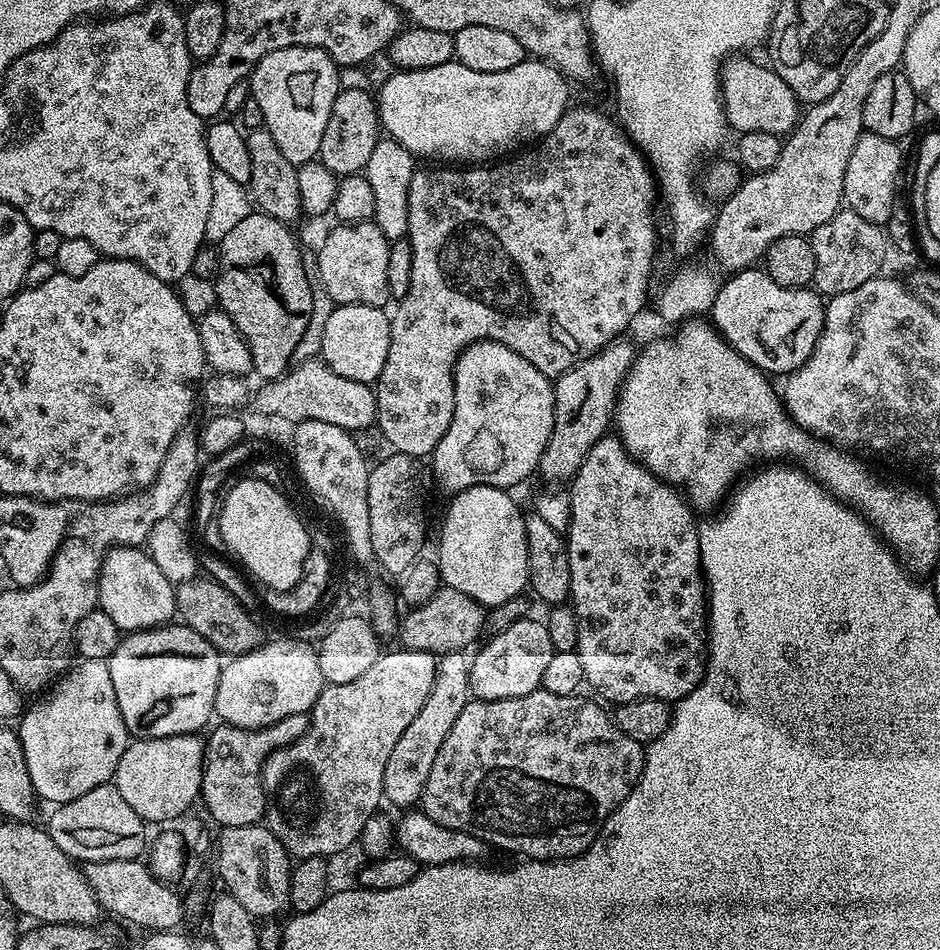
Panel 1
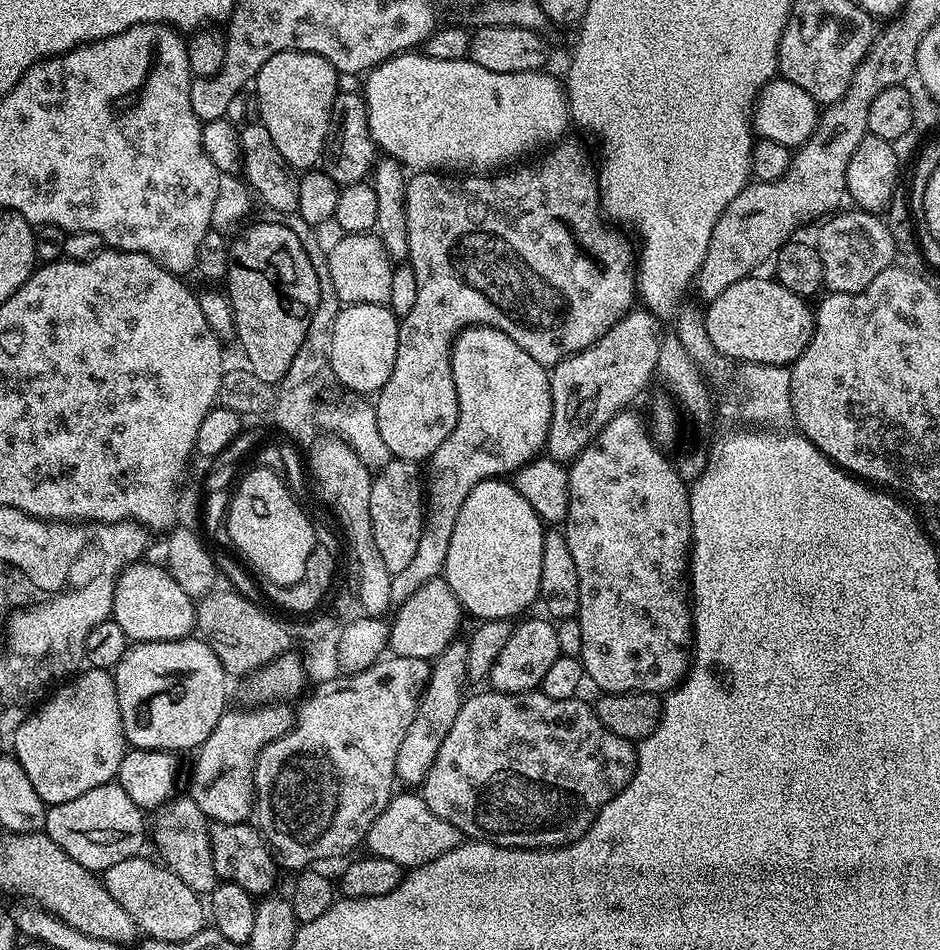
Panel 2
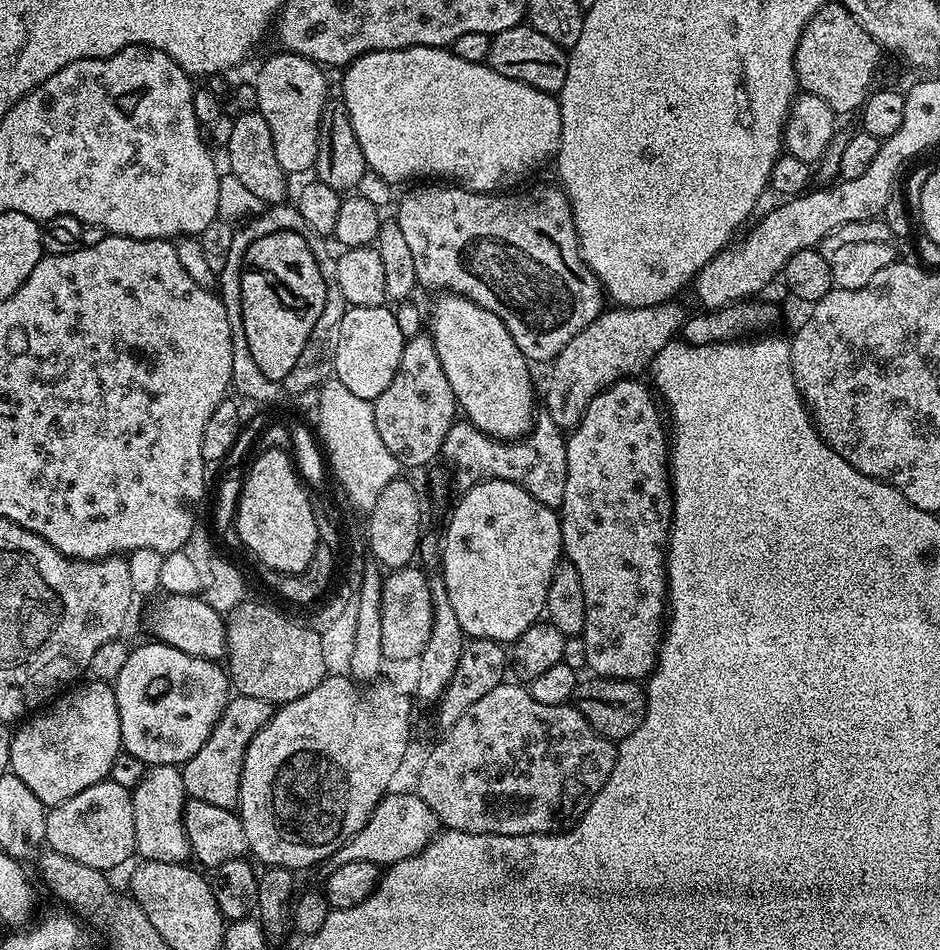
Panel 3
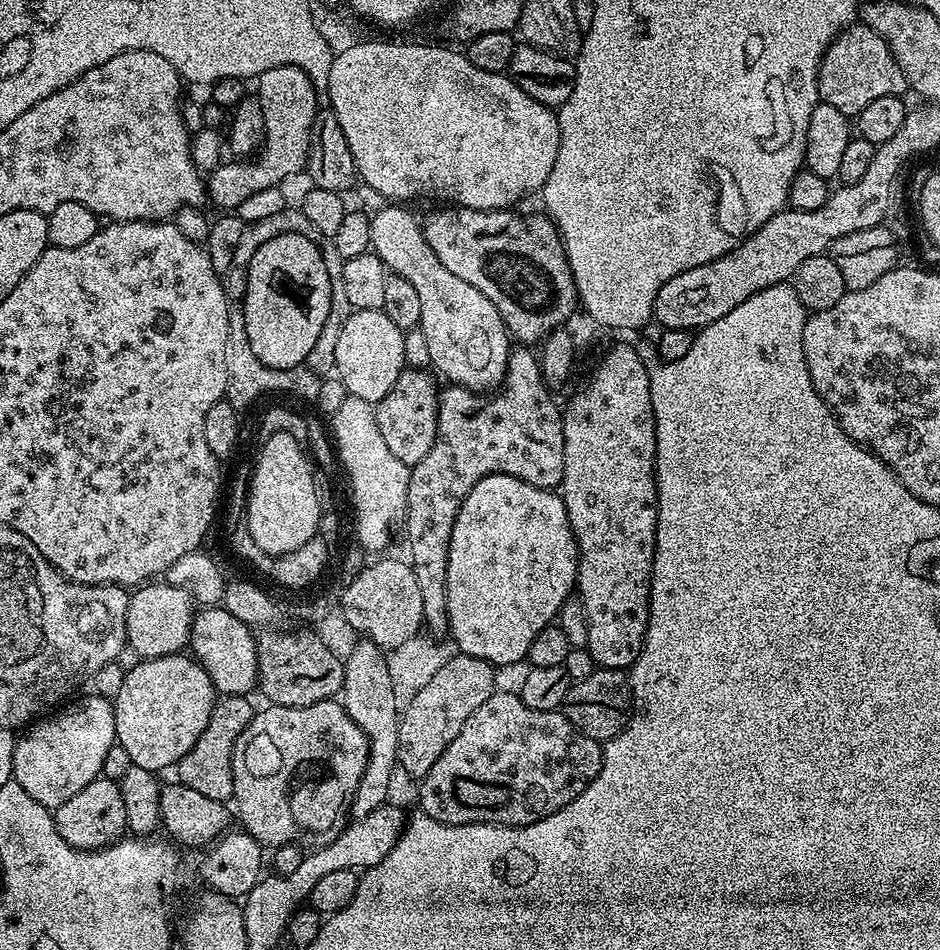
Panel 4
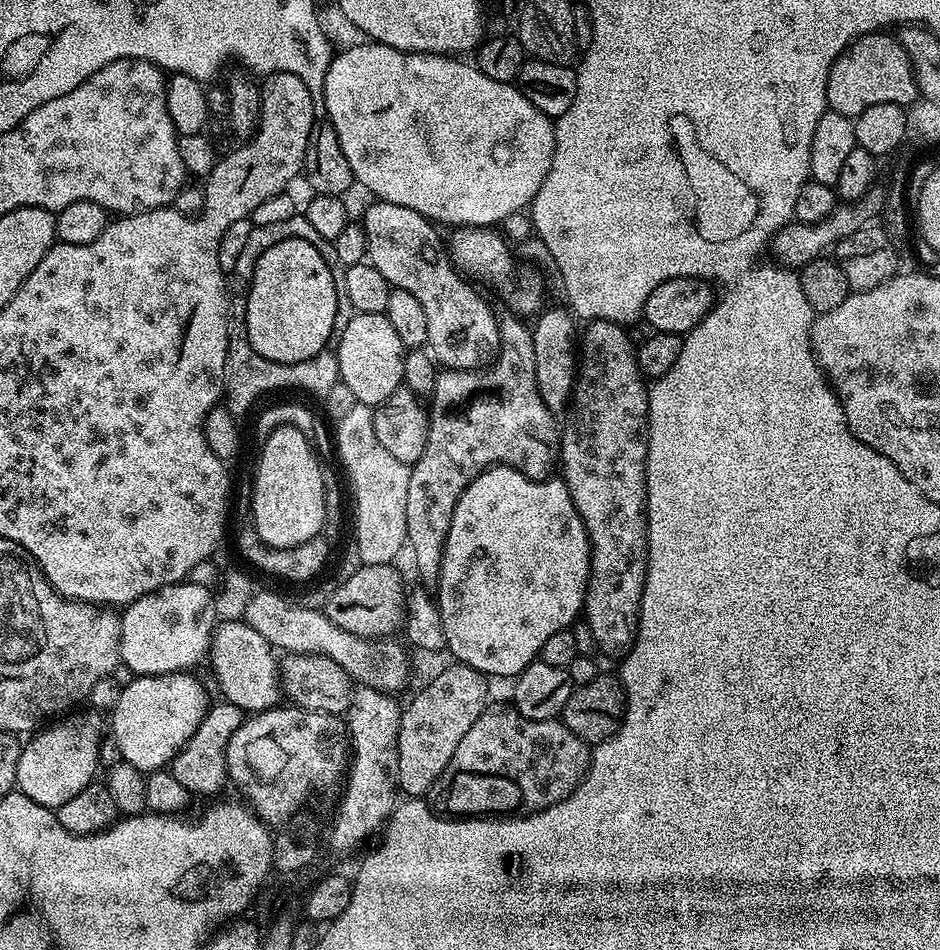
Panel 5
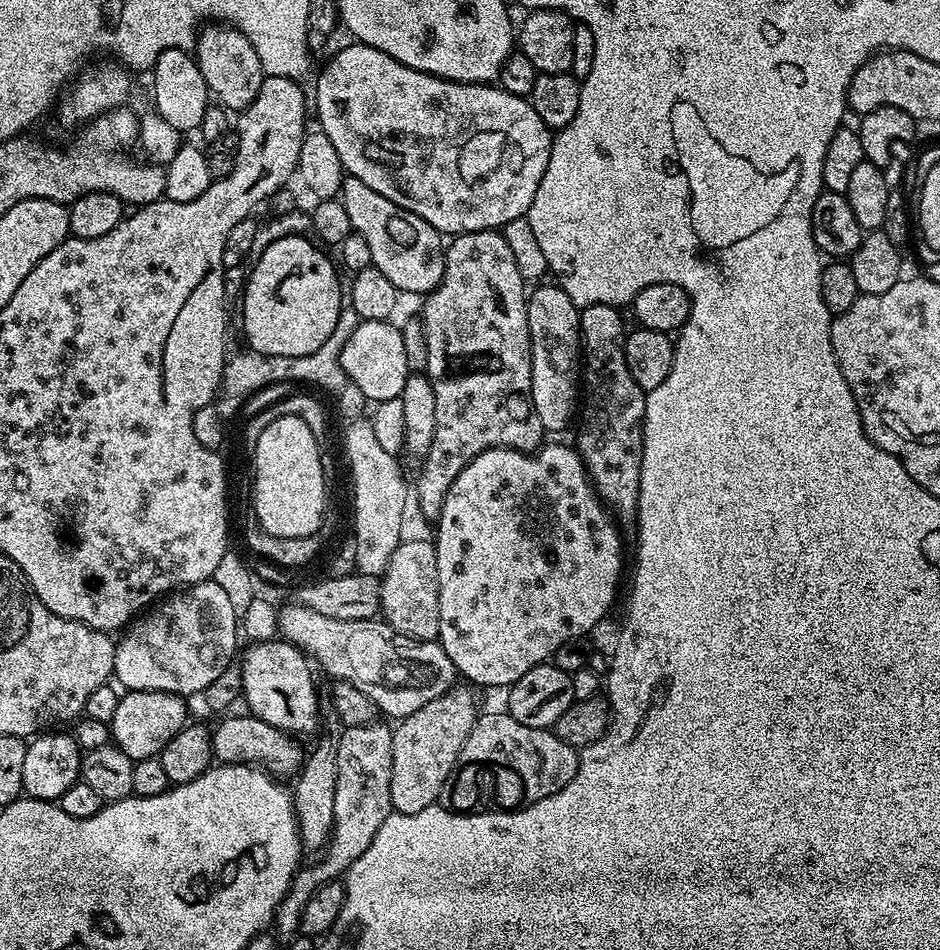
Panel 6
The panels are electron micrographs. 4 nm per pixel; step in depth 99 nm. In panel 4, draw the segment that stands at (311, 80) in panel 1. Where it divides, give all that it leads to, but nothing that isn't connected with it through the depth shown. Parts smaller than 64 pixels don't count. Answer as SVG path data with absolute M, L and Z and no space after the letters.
M274 66L274 70L266 70L259 76L258 84L258 99L264 119L264 143L255 158L232 162L236 164L221 163L220 167L207 177L207 199L213 200L220 210L234 210L239 204L246 202L250 194L277 187L286 174L304 170L308 162L308 151L317 127L316 87L302 69L294 66Z

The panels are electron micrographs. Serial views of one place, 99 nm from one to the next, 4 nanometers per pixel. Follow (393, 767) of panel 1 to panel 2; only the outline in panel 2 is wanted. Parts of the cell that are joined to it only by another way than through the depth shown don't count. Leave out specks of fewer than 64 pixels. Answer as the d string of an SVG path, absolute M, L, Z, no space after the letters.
M457 638L451 640L436 659L431 661L428 681L424 683L424 693L420 695L420 701L414 710L414 722L410 722L410 727L402 738L402 746L398 746L396 775L401 785L423 785L430 766L434 766L434 758L438 758L438 749L442 747L446 734L450 734L450 726L454 726L454 718L458 718L458 710L462 710L466 699L464 684L469 683L466 670L467 653L467 639Z

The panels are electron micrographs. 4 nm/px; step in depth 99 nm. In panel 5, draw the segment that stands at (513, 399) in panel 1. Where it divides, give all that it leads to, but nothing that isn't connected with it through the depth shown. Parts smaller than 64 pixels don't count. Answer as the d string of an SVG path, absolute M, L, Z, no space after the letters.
M376 200L365 210L362 223L366 230L368 260L378 270L378 274L382 274L382 278L386 278L393 289L401 288L409 291L422 306L429 331L427 347L437 365L451 370L471 367L473 362L491 361L500 342L498 316L492 313L487 302L459 276L461 273L451 255L446 251L445 241L443 244L439 234L435 232L437 229L433 221L414 210L406 210L406 206L394 206L385 200Z

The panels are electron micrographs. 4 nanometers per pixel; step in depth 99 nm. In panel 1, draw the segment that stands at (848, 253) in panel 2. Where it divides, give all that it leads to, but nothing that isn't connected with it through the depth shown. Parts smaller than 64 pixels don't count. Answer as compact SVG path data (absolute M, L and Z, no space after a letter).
M840 210L822 226L814 229L810 235L814 250L814 278L812 284L821 297L831 298L838 294L846 294L846 290L858 290L862 282L870 282L870 278L881 275L884 264L884 244L886 248L886 232L879 224L866 222L866 218L858 218L851 210Z

